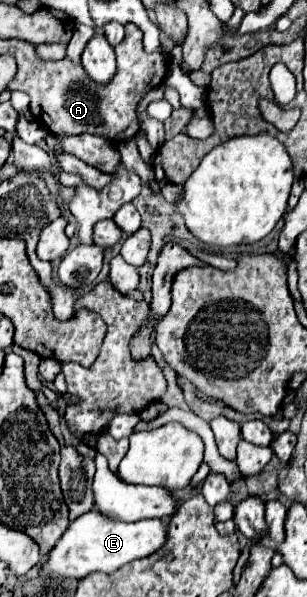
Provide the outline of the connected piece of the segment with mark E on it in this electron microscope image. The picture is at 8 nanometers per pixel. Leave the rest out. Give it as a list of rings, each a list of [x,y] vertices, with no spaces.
[[[90,510],[82,516],[78,516],[74,522],[70,522],[68,530],[62,534],[62,538],[54,544],[54,548],[48,552],[46,562],[42,564],[40,572],[48,578],[62,576],[62,578],[76,578],[82,580],[84,576],[92,572],[106,572],[112,574],[120,566],[144,558],[152,552],[156,552],[166,540],[166,524],[158,518],[150,520],[138,520],[138,522],[112,522],[106,516],[102,516],[98,510]]]

